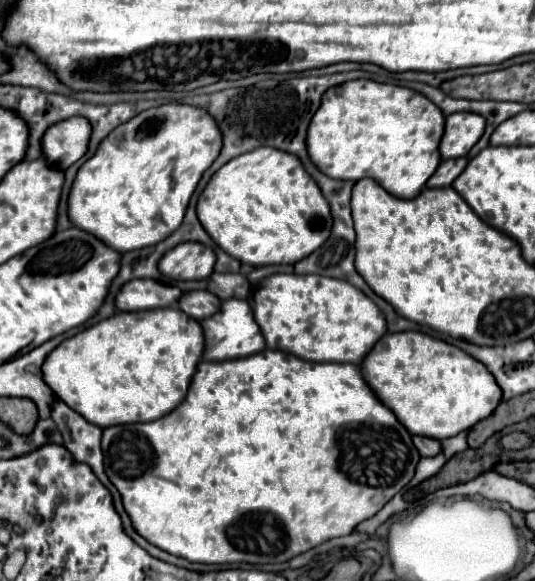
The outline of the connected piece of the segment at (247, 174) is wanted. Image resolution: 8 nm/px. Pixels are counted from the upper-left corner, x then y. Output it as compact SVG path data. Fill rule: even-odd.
M258 147L222 165L212 175L206 189L200 193L196 213L202 227L206 227L206 233L214 239L214 243L220 249L224 249L230 257L238 259L240 263L248 263L254 267L296 263L312 251L316 251L330 237L332 229L330 207L322 197L320 187L304 171L302 163L294 155L272 147Z

